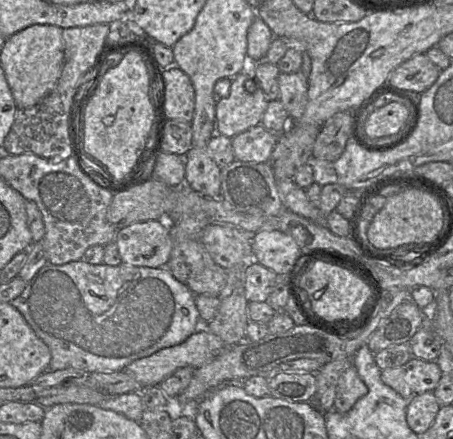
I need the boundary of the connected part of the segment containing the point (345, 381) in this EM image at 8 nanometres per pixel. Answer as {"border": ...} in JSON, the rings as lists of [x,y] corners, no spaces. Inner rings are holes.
{"border":[[[350,365],[340,376],[336,388],[334,410],[345,414],[368,392],[354,365]]]}

